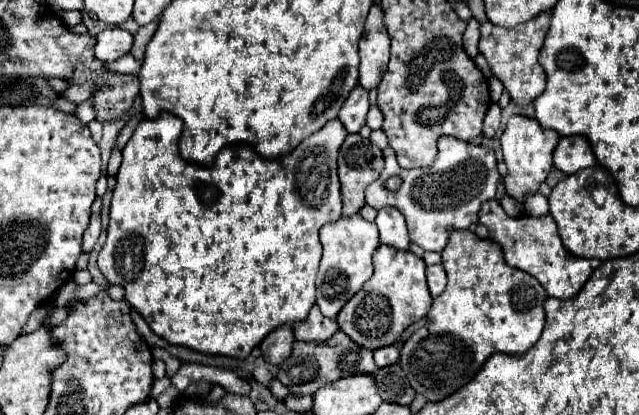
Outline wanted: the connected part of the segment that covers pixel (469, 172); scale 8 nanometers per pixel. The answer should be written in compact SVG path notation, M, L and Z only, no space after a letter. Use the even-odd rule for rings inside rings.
M441 135L439 137L439 155L437 155L435 163L427 169L401 169L397 159L395 159L395 151L391 147L383 149L383 155L385 155L385 169L381 173L381 179L377 179L375 183L371 183L371 187L367 187L365 201L373 209L381 209L381 207L387 207L387 205L397 207L405 215L411 241L417 243L425 251L443 251L447 237L449 237L449 231L451 229L469 229L471 223L477 223L477 213L479 213L481 203L495 199L495 187L497 187L497 181L499 181L497 159L495 159L493 151L483 147L483 145L465 143L465 141L459 141L455 137ZM391 175L399 175L403 179L403 185L397 191L385 189L385 179L391 177Z

